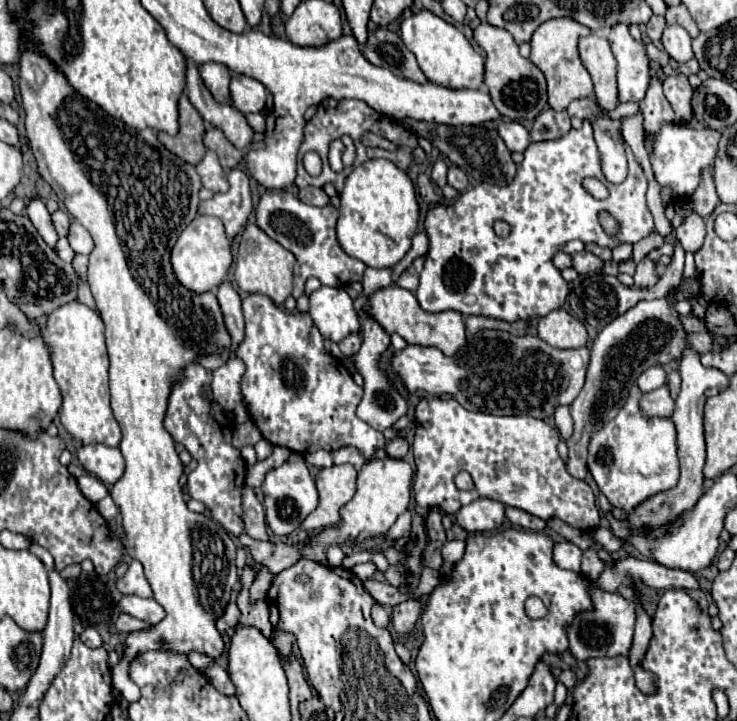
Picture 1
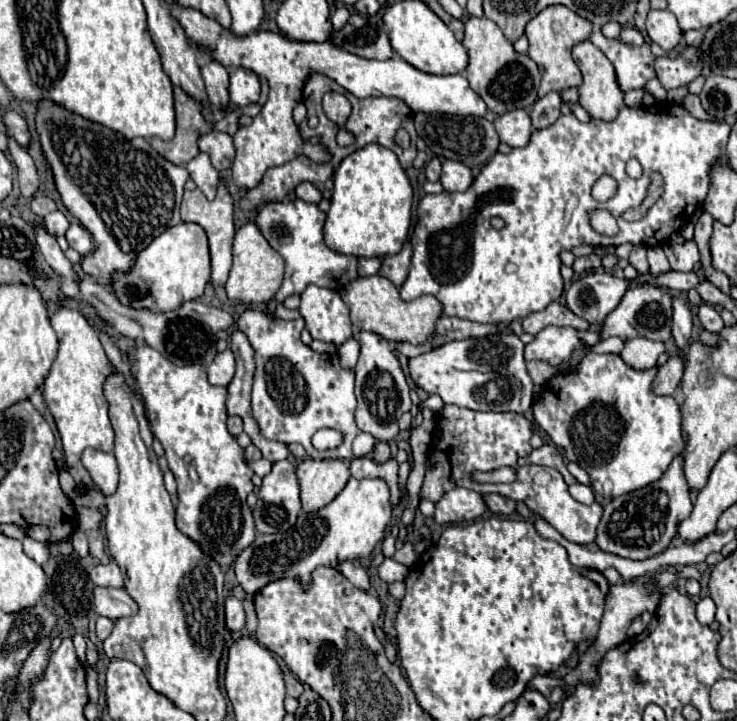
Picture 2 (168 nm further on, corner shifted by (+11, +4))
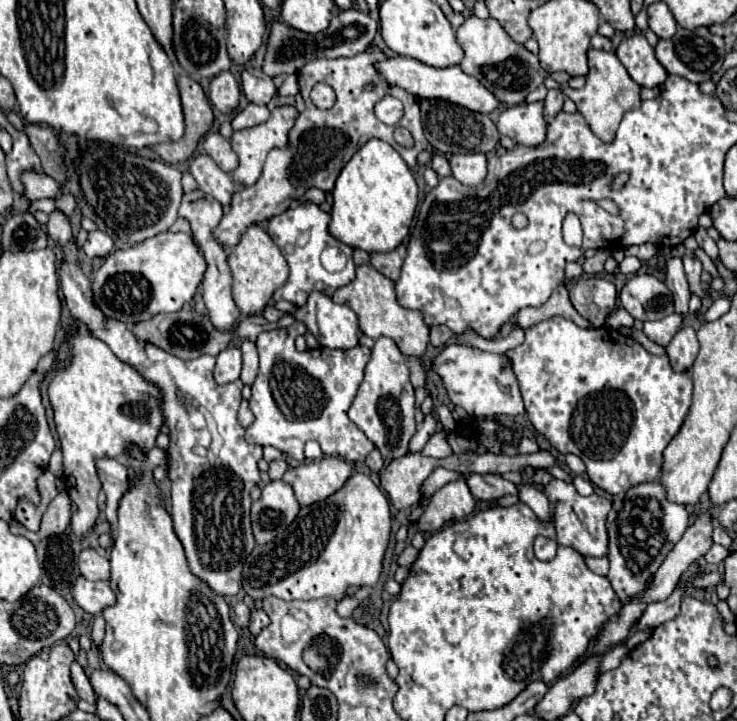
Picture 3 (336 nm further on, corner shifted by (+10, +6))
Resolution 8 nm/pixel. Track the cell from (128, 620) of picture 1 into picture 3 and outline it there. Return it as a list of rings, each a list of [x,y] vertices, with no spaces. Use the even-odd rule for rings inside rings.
[[[97,615],[95,621],[93,621],[93,633],[91,633],[91,637],[93,637],[95,645],[102,643],[103,637],[105,637],[105,619],[101,615]]]

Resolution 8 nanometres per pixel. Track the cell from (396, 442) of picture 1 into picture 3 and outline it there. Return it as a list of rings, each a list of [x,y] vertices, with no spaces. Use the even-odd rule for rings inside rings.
[[[373,449],[373,451],[369,453],[369,457],[367,457],[367,465],[369,465],[369,469],[371,469],[371,471],[375,471],[375,473],[379,473],[379,471],[383,469],[385,461],[383,461],[383,457],[381,457],[381,451],[379,451],[379,449]]]

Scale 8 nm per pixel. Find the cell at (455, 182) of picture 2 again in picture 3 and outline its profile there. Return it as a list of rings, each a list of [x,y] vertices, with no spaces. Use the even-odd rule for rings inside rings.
[[[473,153],[473,155],[453,155],[449,159],[453,177],[469,187],[481,185],[487,175],[487,161],[483,153]]]

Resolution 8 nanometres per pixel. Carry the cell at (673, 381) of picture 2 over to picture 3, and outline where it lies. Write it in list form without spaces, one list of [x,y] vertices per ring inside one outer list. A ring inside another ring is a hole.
[[[681,327],[677,331],[677,335],[671,339],[671,343],[667,345],[667,355],[671,361],[671,367],[681,373],[687,371],[699,351],[699,343],[697,343],[697,335],[693,327]]]

